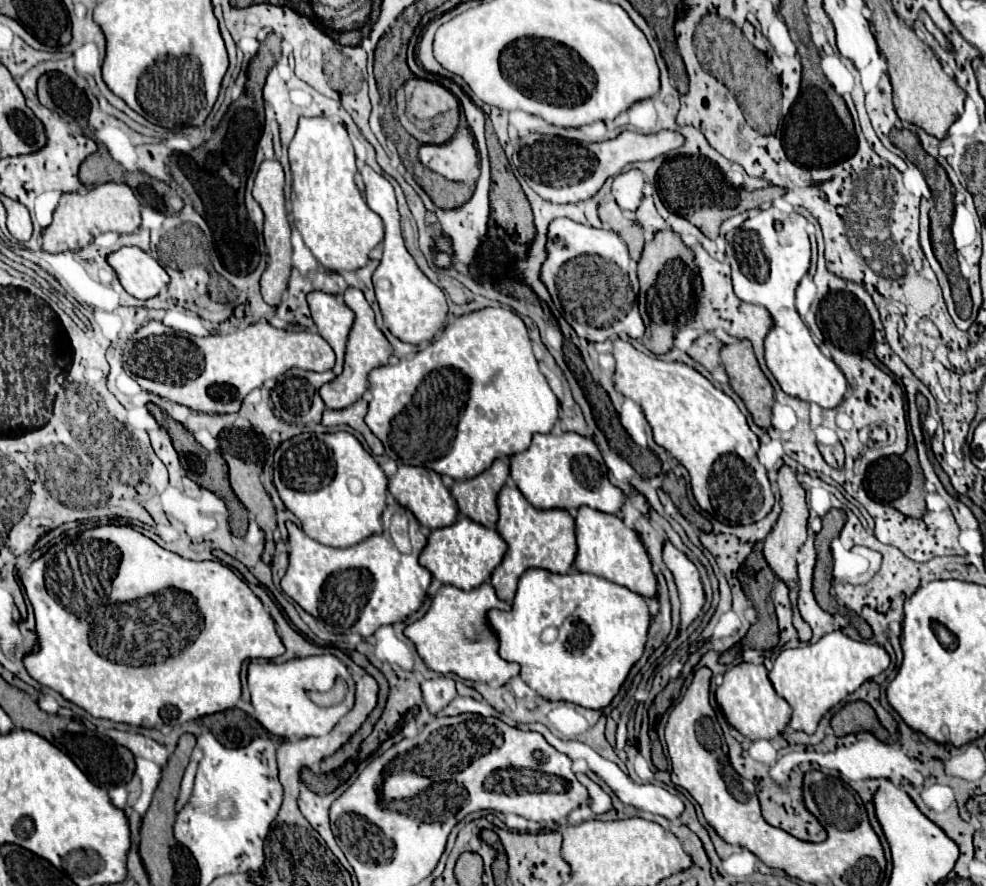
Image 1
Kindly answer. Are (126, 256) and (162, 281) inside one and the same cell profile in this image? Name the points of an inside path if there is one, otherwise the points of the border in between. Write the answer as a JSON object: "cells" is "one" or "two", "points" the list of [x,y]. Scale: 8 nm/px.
{"cells":"one","points":[[144,270]]}

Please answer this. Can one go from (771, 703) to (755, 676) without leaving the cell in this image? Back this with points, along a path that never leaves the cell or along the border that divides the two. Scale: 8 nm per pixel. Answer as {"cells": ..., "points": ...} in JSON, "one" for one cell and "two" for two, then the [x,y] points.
{"cells":"one","points":[[763,688]]}

